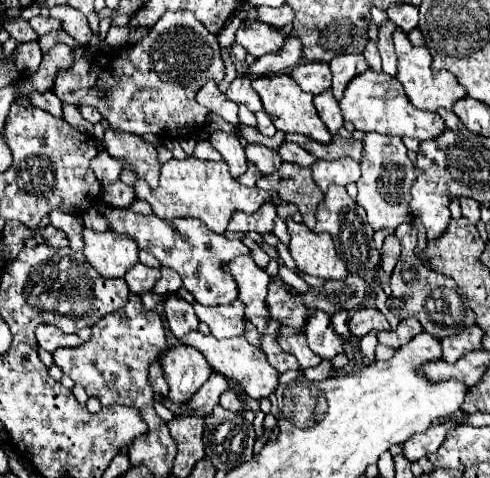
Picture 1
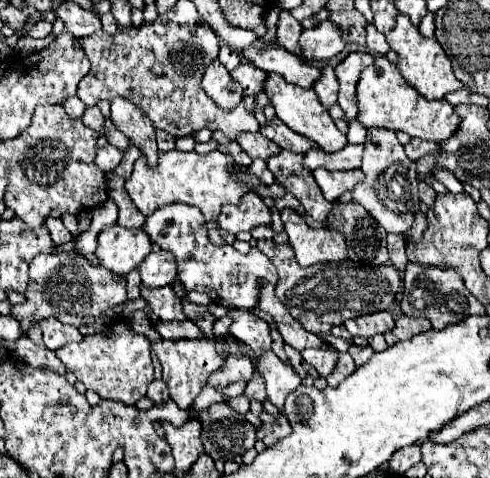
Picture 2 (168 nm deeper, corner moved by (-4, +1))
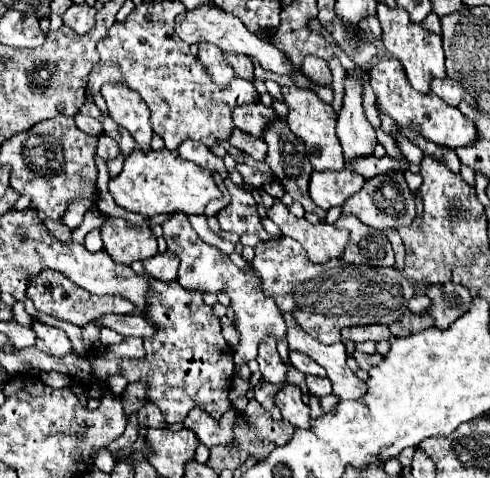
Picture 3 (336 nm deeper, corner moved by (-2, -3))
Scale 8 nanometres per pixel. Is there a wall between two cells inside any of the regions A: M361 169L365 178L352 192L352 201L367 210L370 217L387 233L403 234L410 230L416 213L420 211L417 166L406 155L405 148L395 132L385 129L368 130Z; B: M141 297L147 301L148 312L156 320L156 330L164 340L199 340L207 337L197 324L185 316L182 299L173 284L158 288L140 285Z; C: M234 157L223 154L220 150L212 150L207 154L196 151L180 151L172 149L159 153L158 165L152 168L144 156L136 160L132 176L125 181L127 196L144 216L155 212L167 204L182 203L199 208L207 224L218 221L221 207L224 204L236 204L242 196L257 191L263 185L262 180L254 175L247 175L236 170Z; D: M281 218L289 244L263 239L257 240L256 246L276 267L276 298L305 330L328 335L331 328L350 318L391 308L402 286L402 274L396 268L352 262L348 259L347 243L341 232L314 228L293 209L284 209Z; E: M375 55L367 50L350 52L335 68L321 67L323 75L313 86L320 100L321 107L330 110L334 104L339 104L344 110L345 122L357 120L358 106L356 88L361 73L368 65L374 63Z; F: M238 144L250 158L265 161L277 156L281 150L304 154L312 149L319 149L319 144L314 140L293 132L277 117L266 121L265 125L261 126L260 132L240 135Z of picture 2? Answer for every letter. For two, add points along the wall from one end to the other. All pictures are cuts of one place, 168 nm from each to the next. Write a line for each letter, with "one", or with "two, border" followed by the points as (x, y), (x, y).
A: one
B: two, border (156, 320), (163, 320), (165, 322), (187, 320)
C: one
D: two, border (289, 244), (292, 248), (294, 260), (303, 266), (315, 263), (339, 262), (347, 259)
E: two, border (334, 68), (337, 83), (337, 103)
F: two, border (260, 132), (271, 140), (281, 149)

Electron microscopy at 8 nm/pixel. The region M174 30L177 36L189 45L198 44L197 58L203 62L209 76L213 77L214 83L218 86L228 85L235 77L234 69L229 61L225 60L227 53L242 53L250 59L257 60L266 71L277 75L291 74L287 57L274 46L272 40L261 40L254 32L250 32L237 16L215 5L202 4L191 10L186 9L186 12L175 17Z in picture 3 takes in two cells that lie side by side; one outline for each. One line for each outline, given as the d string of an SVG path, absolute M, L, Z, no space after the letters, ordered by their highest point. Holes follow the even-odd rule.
M202 4L191 10L186 9L186 12L175 17L174 30L177 36L189 45L199 42L216 44L225 54L242 53L250 59L257 60L266 71L269 70L277 75L291 74L287 57L285 57L283 51L274 46L272 40L261 40L254 35L254 32L250 32L237 16L221 10L215 5Z
M199 42L197 58L203 62L209 76L213 77L214 83L224 87L231 83L235 77L234 69L229 61L225 60L225 53L216 44Z

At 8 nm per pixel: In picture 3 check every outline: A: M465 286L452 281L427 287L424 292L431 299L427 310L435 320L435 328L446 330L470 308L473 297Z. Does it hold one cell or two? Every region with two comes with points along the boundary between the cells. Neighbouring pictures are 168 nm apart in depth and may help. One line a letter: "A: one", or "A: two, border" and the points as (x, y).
A: one

